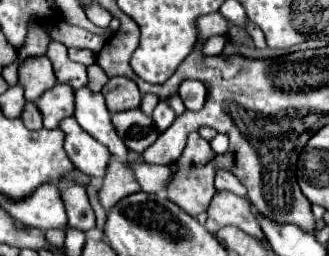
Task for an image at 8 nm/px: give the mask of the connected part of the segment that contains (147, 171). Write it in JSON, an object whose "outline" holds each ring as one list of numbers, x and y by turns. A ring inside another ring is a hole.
{"outline":[[140,159,140,161,130,163,128,167,134,171,136,181,140,183,142,191,158,193,164,189,164,177,168,177,166,165,152,165,152,163,146,163,144,159]]}

